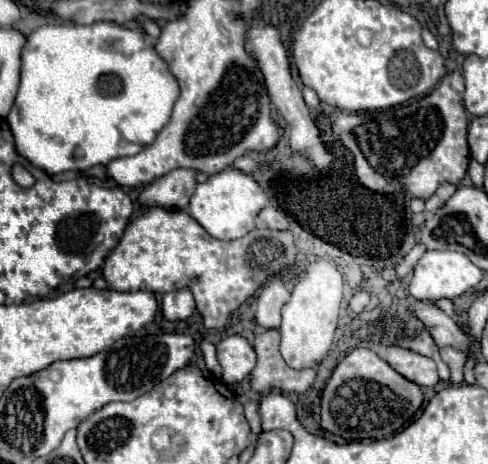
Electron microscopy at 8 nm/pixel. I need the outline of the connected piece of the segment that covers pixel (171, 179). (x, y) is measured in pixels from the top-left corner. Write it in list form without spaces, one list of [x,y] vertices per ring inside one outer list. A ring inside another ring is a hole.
[[[174,169],[152,181],[140,195],[142,205],[162,205],[164,209],[186,209],[196,189],[194,169]]]

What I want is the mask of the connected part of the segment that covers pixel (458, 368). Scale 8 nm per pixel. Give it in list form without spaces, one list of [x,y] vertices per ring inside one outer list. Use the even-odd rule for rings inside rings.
[[[442,347],[440,349],[440,355],[442,355],[442,361],[448,363],[450,371],[452,371],[452,385],[460,385],[462,383],[462,371],[464,371],[464,365],[466,365],[466,359],[468,359],[468,353],[466,351],[460,351],[460,349],[454,349],[454,347]]]

